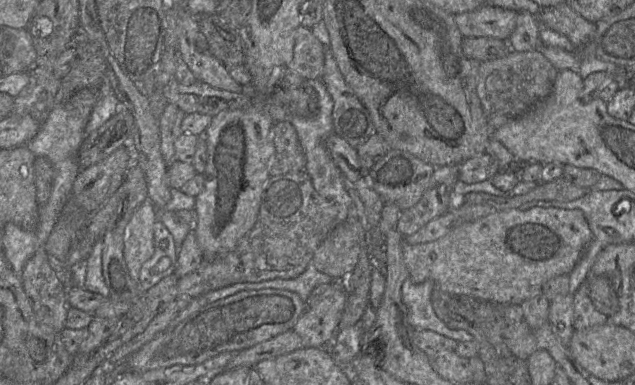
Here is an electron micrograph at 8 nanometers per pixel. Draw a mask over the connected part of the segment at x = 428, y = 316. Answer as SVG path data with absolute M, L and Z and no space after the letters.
M409 277L404 280L401 297L407 307L409 324L415 330L434 331L457 342L473 340L467 331L450 329L436 316L431 304L431 294L435 287L436 284L431 280L417 284Z

